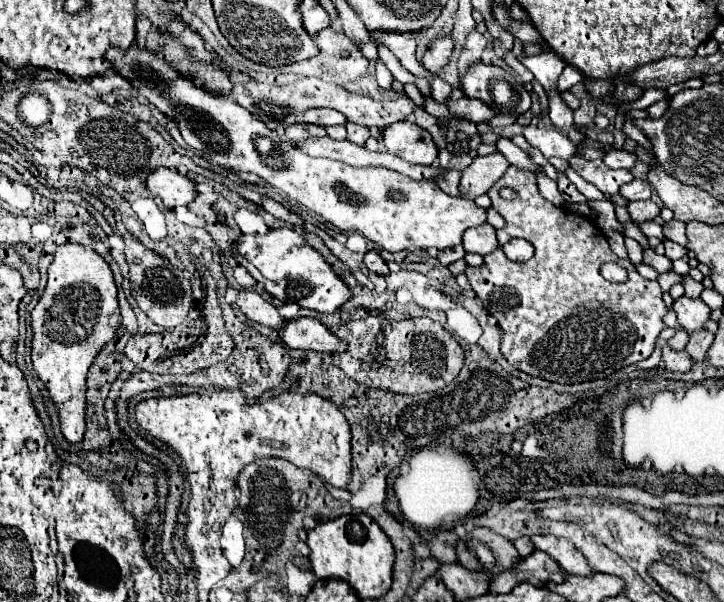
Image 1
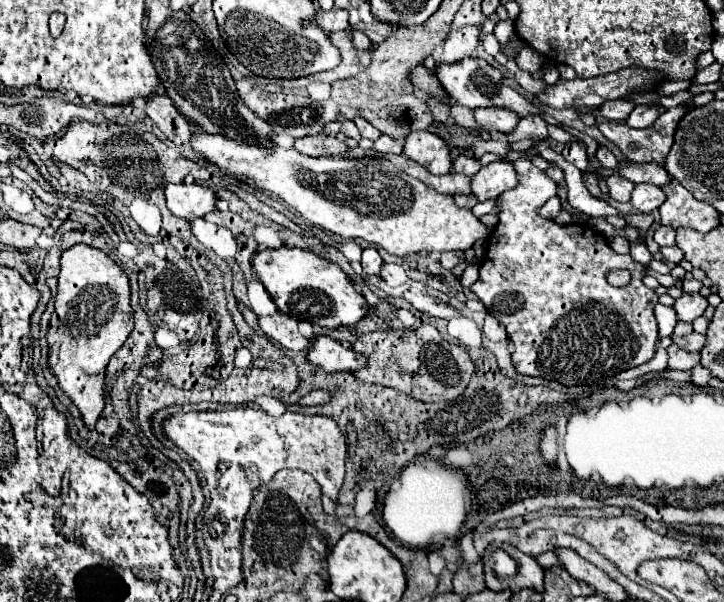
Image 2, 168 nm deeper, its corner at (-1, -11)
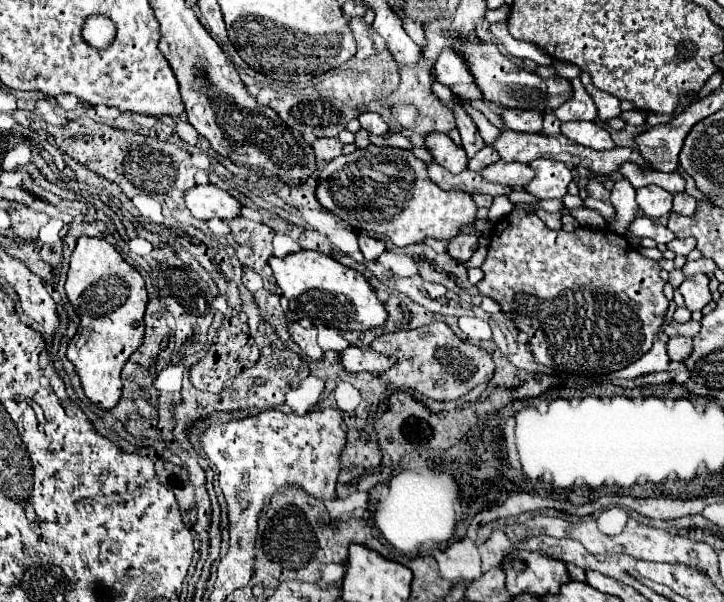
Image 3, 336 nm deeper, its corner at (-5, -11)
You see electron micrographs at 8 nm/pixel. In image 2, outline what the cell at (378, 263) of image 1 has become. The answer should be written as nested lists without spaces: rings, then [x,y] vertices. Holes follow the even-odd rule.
[[[369,247],[369,249],[363,249],[363,273],[365,275],[379,275],[381,273],[381,265],[383,265],[383,259],[379,257],[377,249],[375,247]]]

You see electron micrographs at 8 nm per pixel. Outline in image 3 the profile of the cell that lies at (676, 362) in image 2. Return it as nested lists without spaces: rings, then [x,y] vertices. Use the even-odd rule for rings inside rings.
[[[677,335],[677,337],[669,337],[667,341],[667,355],[671,361],[681,361],[685,359],[685,355],[689,355],[691,351],[691,337],[683,337],[683,335]]]

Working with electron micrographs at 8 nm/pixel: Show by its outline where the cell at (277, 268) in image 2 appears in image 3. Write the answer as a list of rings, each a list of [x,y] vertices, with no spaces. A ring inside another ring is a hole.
[[[299,251],[285,257],[271,257],[277,287],[289,301],[289,311],[301,319],[309,319],[313,325],[325,325],[341,331],[367,331],[387,321],[385,305],[377,299],[373,287],[363,273],[341,265],[329,255],[317,251]]]

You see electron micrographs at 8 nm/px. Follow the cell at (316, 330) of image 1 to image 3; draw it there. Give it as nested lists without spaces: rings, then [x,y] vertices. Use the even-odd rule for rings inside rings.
[[[347,347],[345,351],[341,351],[341,357],[339,357],[341,367],[351,373],[359,373],[359,371],[383,373],[389,367],[393,367],[395,361],[397,361],[395,357],[377,353],[371,347]]]

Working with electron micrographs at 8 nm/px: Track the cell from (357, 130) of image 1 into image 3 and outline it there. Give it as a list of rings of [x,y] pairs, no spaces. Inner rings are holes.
[[[367,111],[367,113],[361,113],[357,119],[359,119],[361,127],[365,127],[371,135],[385,135],[385,133],[389,131],[387,123],[383,121],[383,117],[381,117],[379,113],[371,113],[371,111]]]

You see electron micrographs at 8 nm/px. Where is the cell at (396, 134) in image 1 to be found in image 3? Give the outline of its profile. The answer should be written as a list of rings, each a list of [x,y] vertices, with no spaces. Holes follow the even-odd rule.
[[[445,133],[427,135],[427,137],[425,137],[425,147],[431,151],[433,159],[435,159],[441,167],[449,169],[451,173],[461,173],[461,171],[467,169],[469,159],[467,159],[463,147],[455,145],[449,135],[445,135]]]

